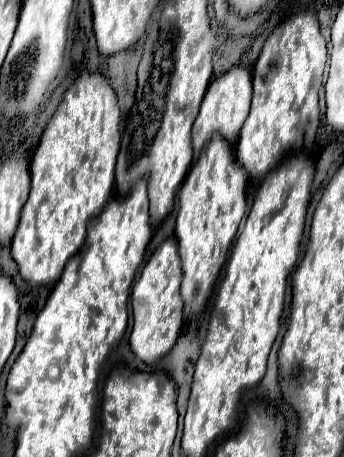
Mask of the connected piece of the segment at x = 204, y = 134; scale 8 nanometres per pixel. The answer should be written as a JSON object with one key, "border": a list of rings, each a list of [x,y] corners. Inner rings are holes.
{"border":[[[233,65],[227,73],[213,79],[213,83],[209,85],[203,97],[201,111],[193,123],[193,149],[201,151],[201,147],[213,133],[221,133],[229,143],[235,143],[243,127],[243,121],[247,119],[247,113],[249,113],[251,93],[253,93],[251,91],[251,71],[243,65]]]}

